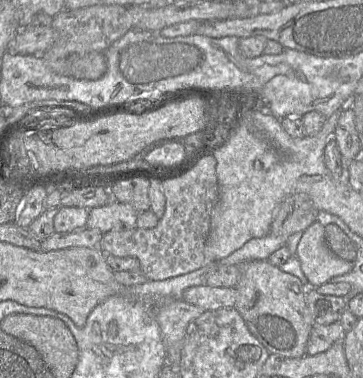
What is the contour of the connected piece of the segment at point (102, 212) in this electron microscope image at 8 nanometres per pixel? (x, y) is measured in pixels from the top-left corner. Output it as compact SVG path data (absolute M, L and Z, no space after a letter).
M113 200L104 206L89 209L86 226L103 234L110 230L132 229L137 227L138 214L132 205Z

